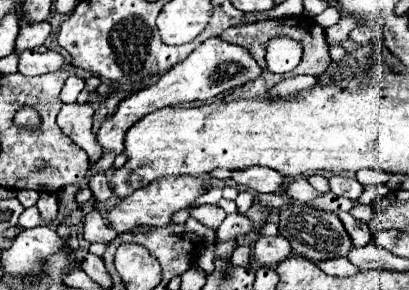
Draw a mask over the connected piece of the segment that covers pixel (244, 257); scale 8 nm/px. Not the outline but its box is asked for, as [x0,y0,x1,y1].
[230,246,252,266]

